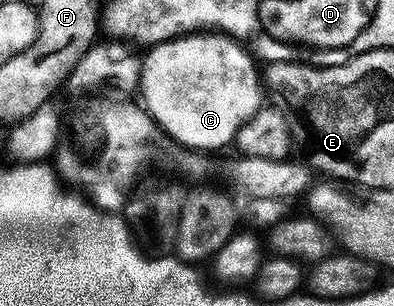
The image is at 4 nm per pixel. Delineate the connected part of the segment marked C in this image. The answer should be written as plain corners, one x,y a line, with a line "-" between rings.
197,32
182,38
172,38
169,42
158,42
143,55
140,68
138,90
144,93
142,105
157,127
169,139
181,142
184,148
192,152
216,150
233,141
236,133
259,112
262,105
262,78
257,63
239,41
219,32

